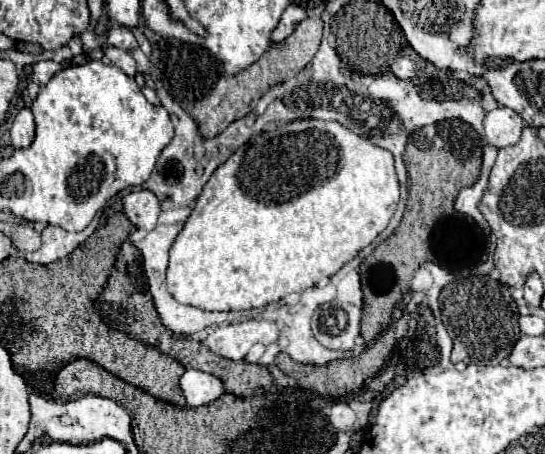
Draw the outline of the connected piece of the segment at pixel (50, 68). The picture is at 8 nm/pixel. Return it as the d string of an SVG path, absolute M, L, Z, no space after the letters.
M38 61L36 65L34 65L34 83L38 83L40 87L44 87L48 81L50 81L50 77L56 73L56 71L60 71L62 67L58 65L58 63L54 63L54 61Z

